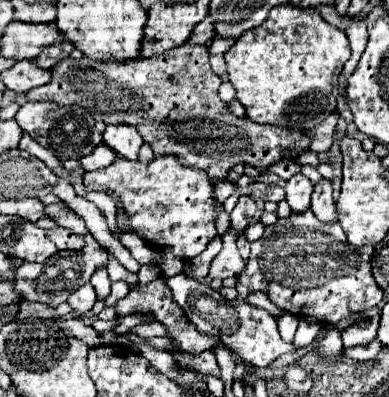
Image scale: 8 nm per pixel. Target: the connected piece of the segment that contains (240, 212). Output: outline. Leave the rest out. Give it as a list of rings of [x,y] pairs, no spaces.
[[[242,195],[238,199],[238,203],[236,203],[236,207],[230,213],[230,221],[234,225],[238,225],[238,229],[246,229],[250,225],[250,221],[252,221],[256,209],[258,209],[256,201],[250,195]]]

